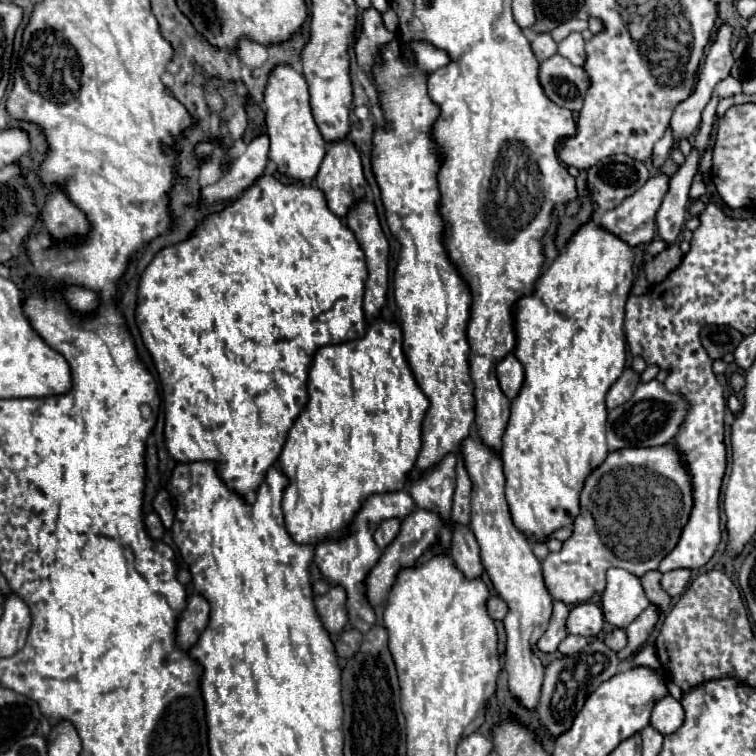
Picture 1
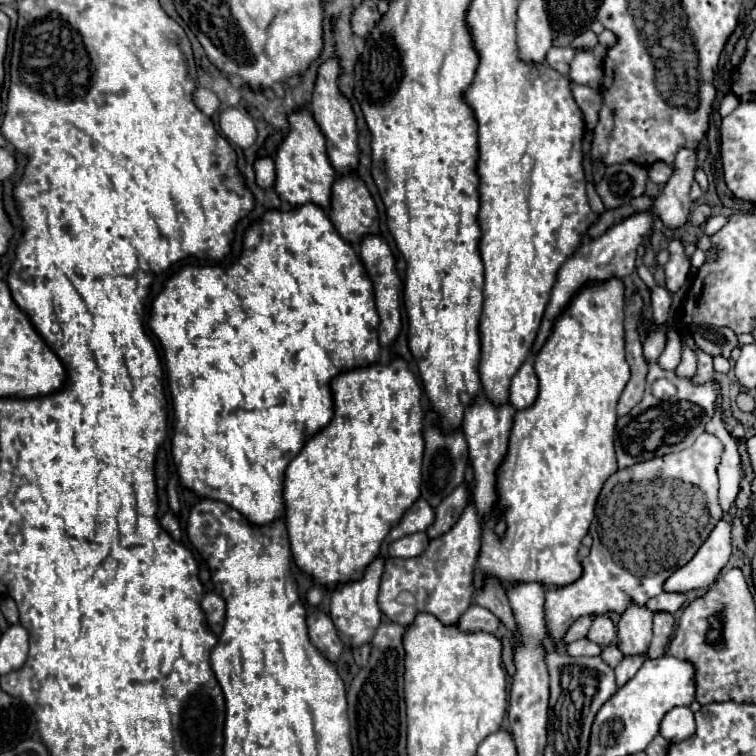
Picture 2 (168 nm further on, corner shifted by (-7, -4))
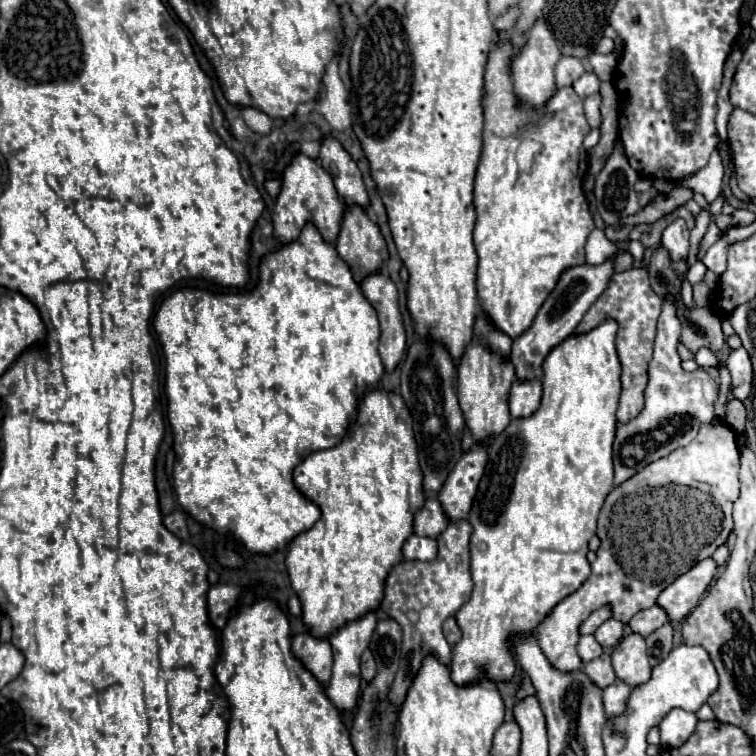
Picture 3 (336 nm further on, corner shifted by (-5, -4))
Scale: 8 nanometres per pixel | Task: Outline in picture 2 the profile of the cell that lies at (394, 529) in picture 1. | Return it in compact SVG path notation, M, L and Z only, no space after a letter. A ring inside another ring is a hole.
M420 532L420 534L408 534L396 542L392 542L388 546L388 556L392 558L414 558L418 554L424 552L426 548L426 534Z

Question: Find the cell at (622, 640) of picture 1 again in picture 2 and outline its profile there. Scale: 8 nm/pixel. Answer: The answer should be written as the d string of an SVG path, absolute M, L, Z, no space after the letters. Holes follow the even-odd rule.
M610 644L610 646L606 646L604 650L602 650L602 654L600 654L612 668L616 668L618 664L620 664L620 660L624 658L622 656L622 652L620 652L620 648L616 646L616 644Z

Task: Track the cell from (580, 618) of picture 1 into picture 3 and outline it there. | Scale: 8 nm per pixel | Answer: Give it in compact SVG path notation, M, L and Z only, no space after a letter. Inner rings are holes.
M610 618L610 620L606 620L606 622L594 632L594 636L596 636L596 640L598 640L604 648L614 648L614 646L622 640L622 636L624 636L624 624L622 624L620 620Z

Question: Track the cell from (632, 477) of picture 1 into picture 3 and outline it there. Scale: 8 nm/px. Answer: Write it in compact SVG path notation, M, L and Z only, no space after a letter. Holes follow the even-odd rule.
M714 418L710 424L700 426L698 436L688 446L676 448L666 458L642 468L622 486L612 488L598 520L602 546L590 578L564 598L536 632L546 660L556 670L582 670L584 664L576 652L578 628L594 610L610 604L614 618L626 624L636 612L652 608L668 584L700 560L710 558L720 544L726 544L734 528L732 504L740 494L738 456L736 432L724 420Z

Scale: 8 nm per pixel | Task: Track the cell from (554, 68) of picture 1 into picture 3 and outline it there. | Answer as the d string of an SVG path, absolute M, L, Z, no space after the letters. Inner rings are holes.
M594 94L594 96L588 96L584 100L584 110L586 110L586 120L592 128L600 128L600 122L602 122L602 116L600 116L600 102L602 102L602 96L600 94Z

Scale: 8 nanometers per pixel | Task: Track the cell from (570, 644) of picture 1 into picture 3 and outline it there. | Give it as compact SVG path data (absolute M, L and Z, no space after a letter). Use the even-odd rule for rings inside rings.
M582 636L582 638L580 638L580 642L578 642L578 654L580 654L580 658L582 658L584 664L590 662L590 660L594 660L594 658L598 658L602 652L604 652L604 650L602 650L602 646L596 642L594 636Z

